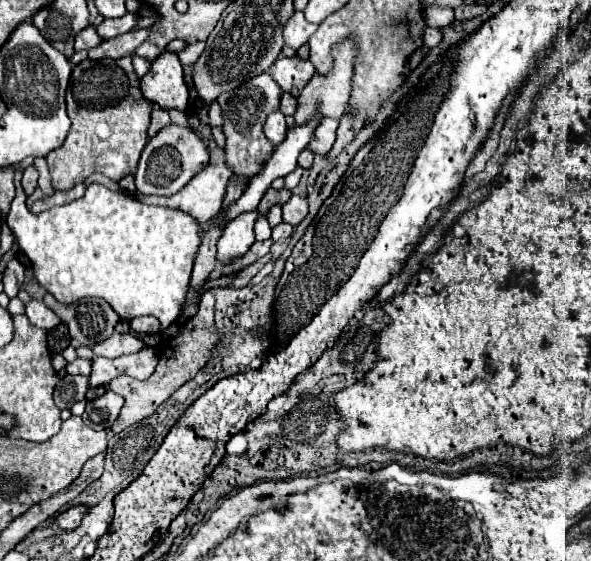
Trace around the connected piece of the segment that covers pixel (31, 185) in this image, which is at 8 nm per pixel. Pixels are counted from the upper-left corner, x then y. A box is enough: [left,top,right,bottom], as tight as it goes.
[22,166,38,196]

